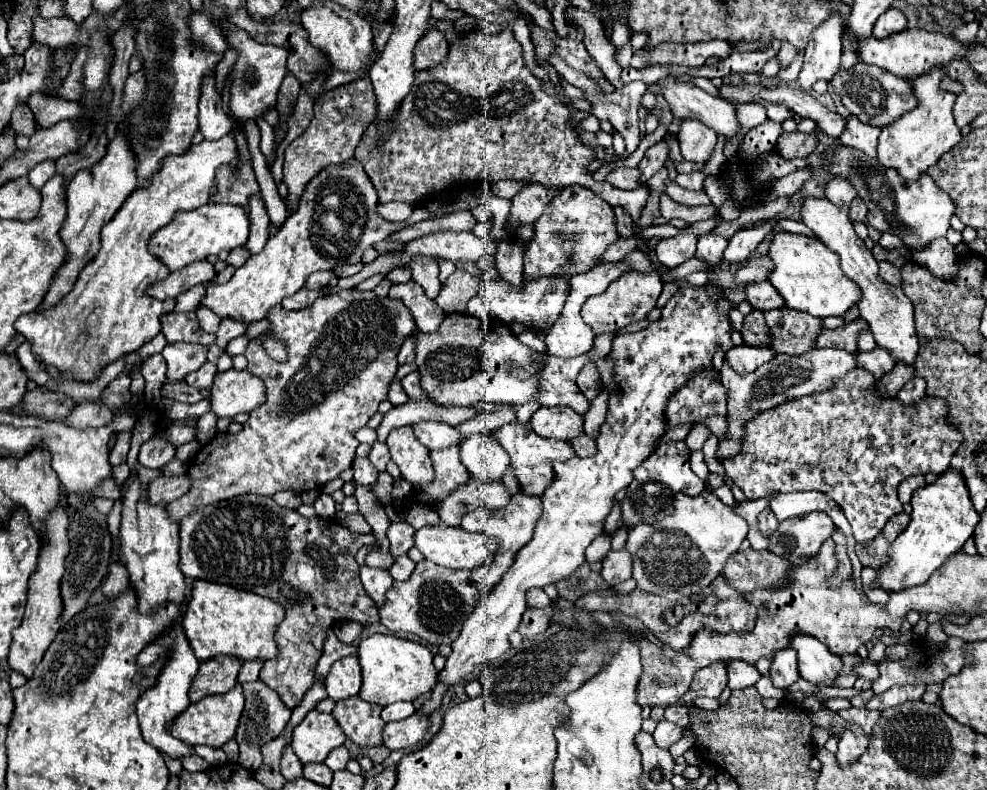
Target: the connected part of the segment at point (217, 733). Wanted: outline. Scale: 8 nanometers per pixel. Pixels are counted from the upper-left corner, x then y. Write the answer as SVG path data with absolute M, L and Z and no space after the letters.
M236 685L228 693L210 695L210 697L204 697L202 701L198 701L198 703L188 705L188 709L174 719L170 731L176 739L180 739L188 745L222 747L226 741L230 741L234 737L242 709L244 709L244 693L242 693L242 685Z

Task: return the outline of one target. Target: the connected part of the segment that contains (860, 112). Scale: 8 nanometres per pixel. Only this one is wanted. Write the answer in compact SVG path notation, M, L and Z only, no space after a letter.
M858 63L850 71L838 71L832 79L832 85L842 99L842 105L852 115L856 115L862 123L880 127L880 129L894 123L894 119L912 111L918 105L912 83L908 79L890 75L886 69L880 69L880 67L874 67L868 63Z

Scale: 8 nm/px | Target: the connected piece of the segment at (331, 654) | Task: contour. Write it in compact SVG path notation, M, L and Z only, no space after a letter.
M328 629L328 639L324 643L324 651L322 651L322 657L320 657L318 667L316 667L316 679L324 679L328 675L330 665L336 659L348 657L348 655L356 655L356 651L358 651L356 645L344 645L344 643L340 643L338 637L334 635L334 631Z

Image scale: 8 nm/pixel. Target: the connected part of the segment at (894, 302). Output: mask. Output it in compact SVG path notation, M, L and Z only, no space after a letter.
M806 199L802 205L802 221L816 233L816 237L834 253L840 255L840 263L844 273L854 279L862 289L860 317L870 325L874 339L880 347L888 349L896 361L914 363L918 353L918 335L914 329L914 311L912 301L902 293L900 287L886 283L878 275L878 261L866 249L864 241L854 233L854 227L848 219L848 207L834 205L828 199Z

